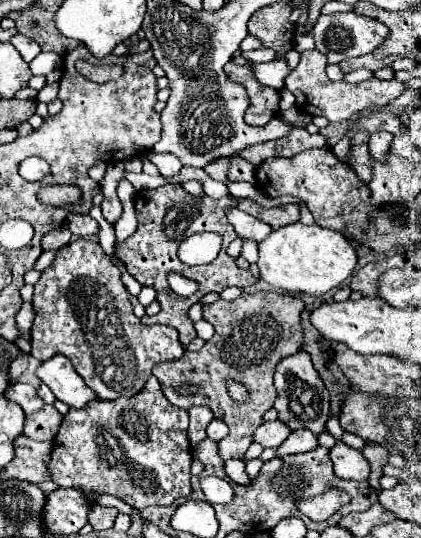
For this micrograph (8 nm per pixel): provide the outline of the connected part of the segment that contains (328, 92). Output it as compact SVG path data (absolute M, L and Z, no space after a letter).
M317 50L301 52L299 66L285 78L285 88L291 90L297 98L297 102L295 102L297 110L311 114L311 116L325 116L329 122L343 122L365 108L387 106L393 98L397 98L405 92L405 84L399 80L369 78L369 80L363 80L359 84L333 82L327 78L325 66L327 66L327 62L325 62L325 56L321 52L317 52Z

